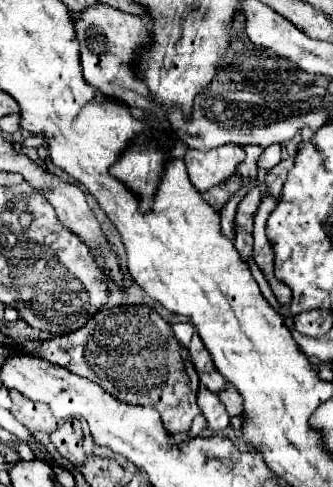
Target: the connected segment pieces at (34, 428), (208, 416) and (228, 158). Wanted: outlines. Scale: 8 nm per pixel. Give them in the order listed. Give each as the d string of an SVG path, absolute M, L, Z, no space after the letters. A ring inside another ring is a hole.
M9 390L11 394L11 414L23 424L27 426L27 430L31 432L31 436L41 442L49 452L51 450L51 442L49 442L49 434L57 428L57 420L51 416L51 410L45 404L35 404L31 400L27 400L23 394Z
M199 388L197 404L201 408L201 414L207 420L207 428L205 428L207 432L219 432L219 430L223 430L223 428L229 426L229 416L227 416L225 406L219 400L217 394L207 392L207 388Z
M219 146L211 152L187 150L185 154L185 166L189 172L191 184L199 192L205 192L211 186L227 180L235 172L237 162L239 162L239 148L235 146Z

